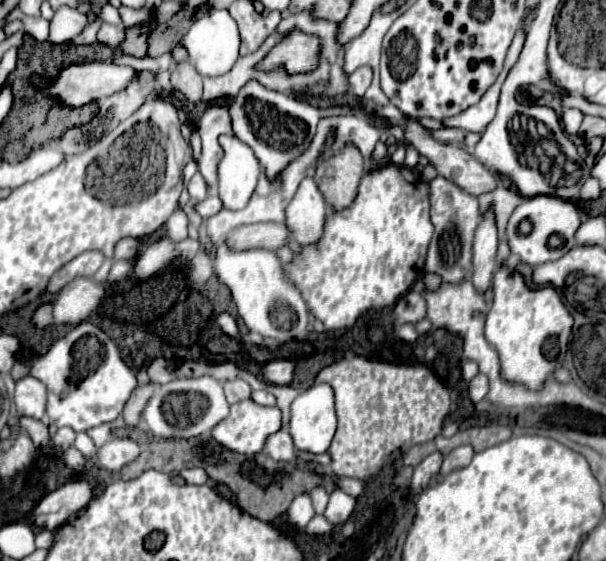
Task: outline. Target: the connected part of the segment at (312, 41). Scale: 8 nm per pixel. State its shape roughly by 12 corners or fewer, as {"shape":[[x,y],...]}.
{"shape":[[293,27],[255,65],[271,73],[311,73],[319,67],[321,39]]}

